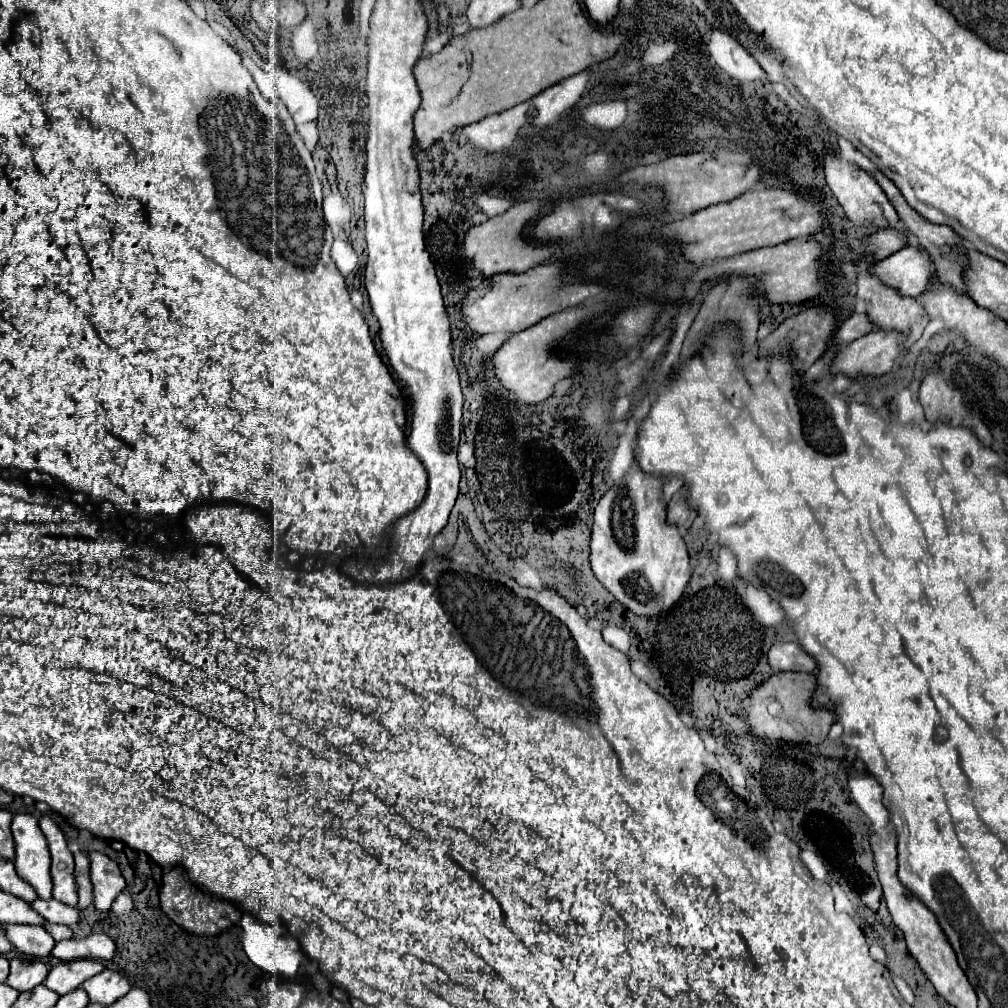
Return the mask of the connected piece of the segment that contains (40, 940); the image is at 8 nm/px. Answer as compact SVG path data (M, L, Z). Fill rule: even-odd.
M10 924L6 926L6 936L18 948L22 954L28 956L50 956L54 948L52 936L42 926L30 926L30 924Z

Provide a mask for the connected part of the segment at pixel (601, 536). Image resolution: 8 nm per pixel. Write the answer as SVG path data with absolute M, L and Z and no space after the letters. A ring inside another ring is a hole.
M634 464L634 470L628 474L624 484L634 510L634 550L624 550L616 542L610 526L616 498L604 496L594 510L594 526L590 540L592 572L602 582L602 586L630 612L638 616L664 614L684 596L684 590L692 576L690 556L682 536L676 532L674 526L666 524L666 506L660 500L662 478L648 476Z

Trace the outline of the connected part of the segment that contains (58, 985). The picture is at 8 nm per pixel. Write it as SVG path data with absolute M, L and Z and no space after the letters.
M96 960L60 962L50 970L44 984L62 996L62 994L68 994L68 992L80 988L88 978L100 974L102 970L104 970L104 964L100 964Z

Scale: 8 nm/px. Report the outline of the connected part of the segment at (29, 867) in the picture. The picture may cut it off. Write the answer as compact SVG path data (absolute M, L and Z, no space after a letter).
M16 814L12 820L12 836L16 842L16 872L34 886L42 900L52 898L50 852L46 838L32 814Z

